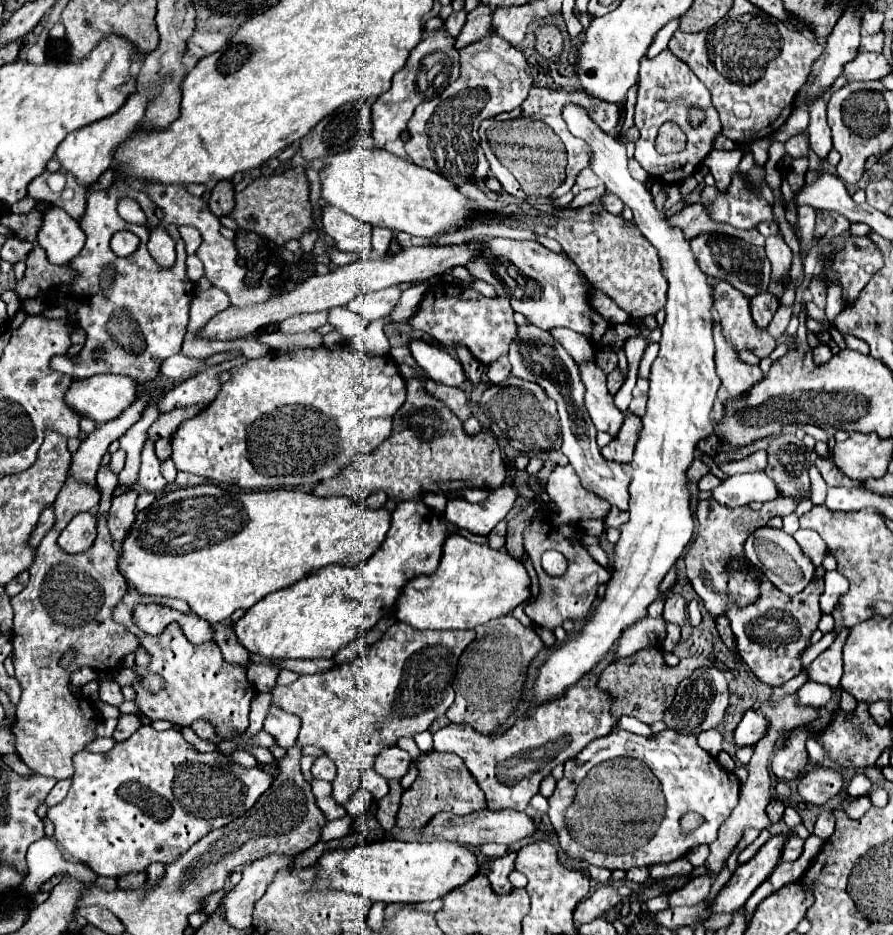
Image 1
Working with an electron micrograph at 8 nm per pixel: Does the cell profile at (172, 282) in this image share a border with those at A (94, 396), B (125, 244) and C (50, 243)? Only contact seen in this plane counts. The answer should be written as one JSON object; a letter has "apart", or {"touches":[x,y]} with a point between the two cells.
{"A":{"touches":[118,374]},"B":{"touches":[130,232]},"C":{"touches":[84,242]}}

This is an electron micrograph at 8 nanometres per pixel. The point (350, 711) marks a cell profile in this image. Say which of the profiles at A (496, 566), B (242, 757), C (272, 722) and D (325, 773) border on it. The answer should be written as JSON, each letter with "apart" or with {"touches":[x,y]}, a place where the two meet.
{"A":{"touches":[414,627]},"B":"apart","C":{"touches":[292,714]},"D":{"touches":[334,764]}}

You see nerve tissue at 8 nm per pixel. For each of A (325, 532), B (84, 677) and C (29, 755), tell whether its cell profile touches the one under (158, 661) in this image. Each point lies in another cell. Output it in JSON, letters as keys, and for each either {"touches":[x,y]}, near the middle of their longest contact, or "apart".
{"A":{"touches":[136,591]},"B":"apart","C":{"touches":[122,623]}}

